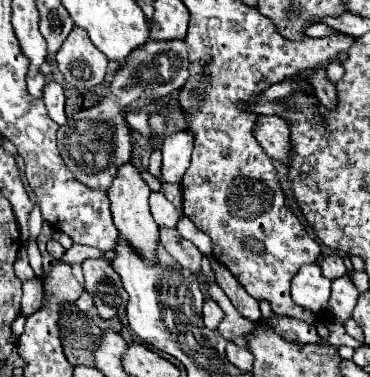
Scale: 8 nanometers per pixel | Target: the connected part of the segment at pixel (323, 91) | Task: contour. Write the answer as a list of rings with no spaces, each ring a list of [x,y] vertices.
[[[324,68],[316,70],[312,74],[312,82],[316,86],[316,98],[328,108],[328,110],[336,110],[336,88],[326,80]]]

